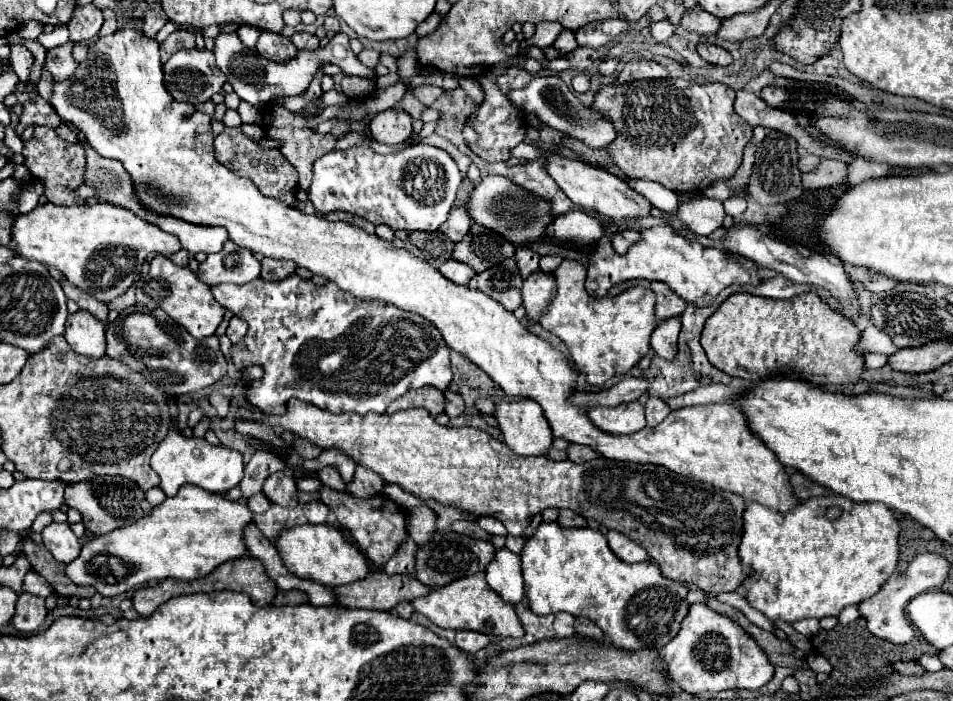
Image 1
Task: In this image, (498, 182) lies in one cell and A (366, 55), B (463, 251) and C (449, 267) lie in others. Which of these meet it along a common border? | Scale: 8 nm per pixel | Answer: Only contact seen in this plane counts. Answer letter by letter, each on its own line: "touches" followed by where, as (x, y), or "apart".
A: apart
B: touches (496, 231)
C: apart

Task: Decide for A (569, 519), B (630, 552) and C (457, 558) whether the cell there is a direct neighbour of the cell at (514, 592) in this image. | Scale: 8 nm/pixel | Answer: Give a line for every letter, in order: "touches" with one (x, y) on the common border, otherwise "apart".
A: apart
B: apart
C: touches (491, 560)

